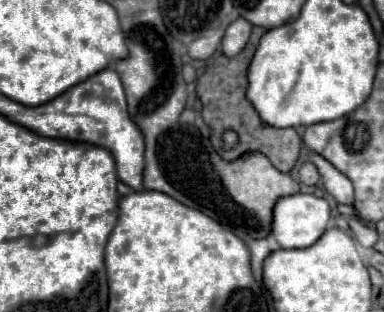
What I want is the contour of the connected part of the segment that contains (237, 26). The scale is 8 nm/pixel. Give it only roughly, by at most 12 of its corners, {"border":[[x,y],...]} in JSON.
{"border":[[240,16],[224,34],[222,52],[236,54],[246,46],[252,24]]}

